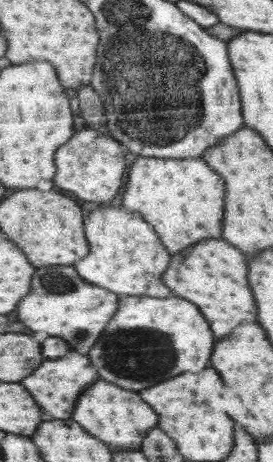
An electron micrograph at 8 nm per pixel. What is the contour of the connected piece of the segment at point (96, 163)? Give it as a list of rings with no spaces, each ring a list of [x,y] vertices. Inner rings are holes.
[[[85,125],[78,128],[76,138],[72,138],[68,146],[62,146],[60,154],[56,156],[56,164],[58,164],[56,184],[100,206],[109,204],[120,194],[124,186],[124,174],[128,170],[126,152],[122,146],[117,138],[94,127]]]

